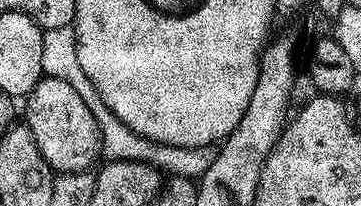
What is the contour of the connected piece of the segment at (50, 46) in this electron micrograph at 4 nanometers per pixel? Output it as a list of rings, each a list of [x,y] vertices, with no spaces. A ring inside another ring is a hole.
[[[68,25],[67,27],[51,27],[44,30],[43,74],[46,77],[63,79],[63,83],[68,83],[83,98],[83,103],[87,103],[87,108],[91,111],[91,115],[95,115],[95,123],[101,132],[100,156],[102,158],[105,157],[104,160],[106,162],[147,162],[149,165],[156,166],[157,169],[160,169],[170,178],[188,177],[190,179],[204,177],[207,167],[211,167],[215,152],[213,145],[204,145],[203,147],[175,147],[174,145],[164,145],[158,141],[152,141],[135,131],[131,131],[131,127],[127,127],[127,123],[123,123],[123,119],[119,119],[119,115],[115,115],[115,111],[111,111],[111,107],[107,107],[107,103],[103,103],[103,99],[99,95],[95,83],[91,83],[91,79],[87,79],[87,71],[83,71],[83,66],[79,64],[77,36],[72,25]]]

